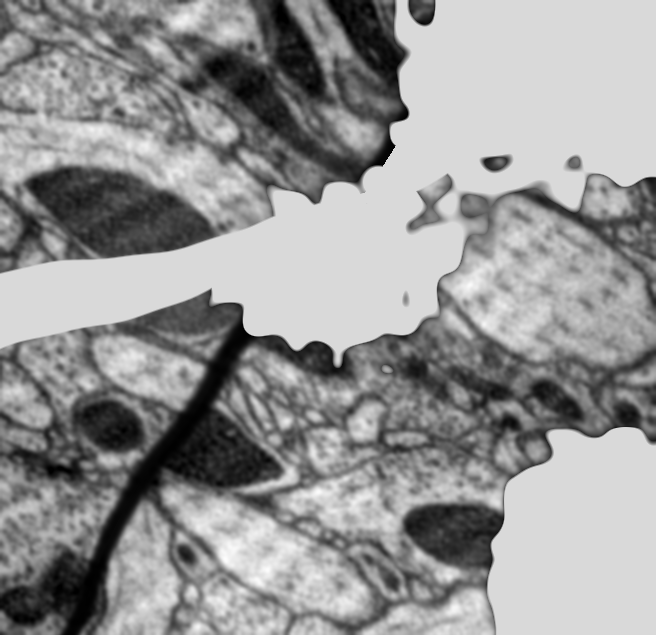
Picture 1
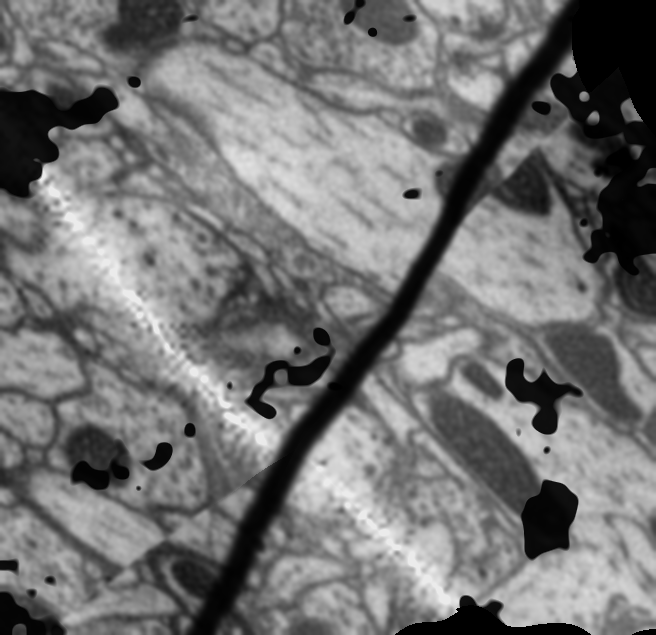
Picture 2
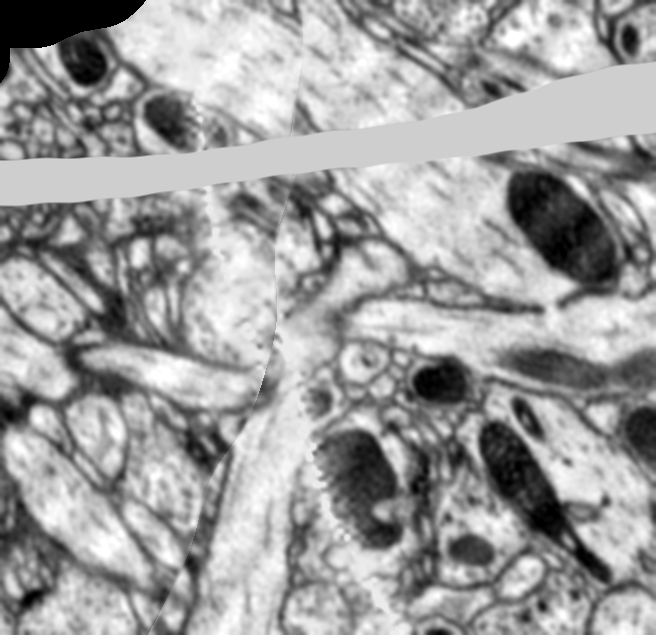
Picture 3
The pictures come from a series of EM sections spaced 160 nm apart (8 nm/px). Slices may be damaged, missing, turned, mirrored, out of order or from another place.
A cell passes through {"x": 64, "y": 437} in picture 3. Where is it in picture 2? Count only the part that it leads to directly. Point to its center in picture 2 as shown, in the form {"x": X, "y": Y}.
{"x": 8, "y": 453}

